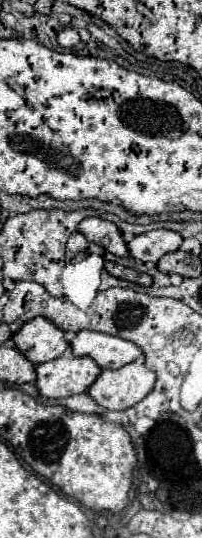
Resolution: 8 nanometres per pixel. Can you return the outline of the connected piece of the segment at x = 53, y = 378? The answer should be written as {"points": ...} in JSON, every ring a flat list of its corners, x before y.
{"points":[[63,353,59,359,37,365,35,373,35,385,39,393,47,399,61,399,87,391,87,387,97,379,101,369,89,357]]}

